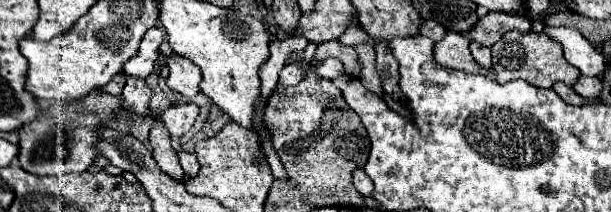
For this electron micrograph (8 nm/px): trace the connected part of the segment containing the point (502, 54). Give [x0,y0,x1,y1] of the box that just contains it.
[491,30,581,88]

